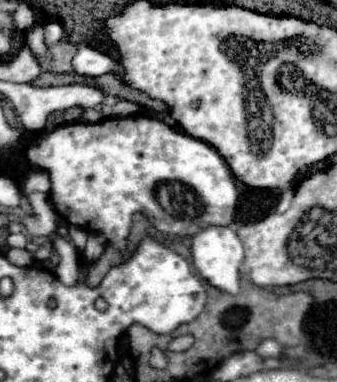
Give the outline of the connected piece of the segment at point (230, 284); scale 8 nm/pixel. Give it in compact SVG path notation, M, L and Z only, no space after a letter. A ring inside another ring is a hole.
M206 226L192 236L192 260L196 270L208 284L220 288L228 294L238 294L240 290L240 266L244 262L244 246L236 232L228 226Z

